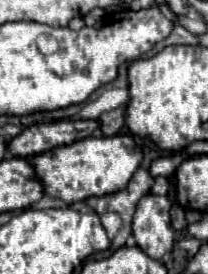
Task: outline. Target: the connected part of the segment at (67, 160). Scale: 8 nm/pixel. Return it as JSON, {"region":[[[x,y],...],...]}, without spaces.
{"region":[[[115,135],[115,137],[87,137],[71,145],[63,145],[47,153],[35,155],[29,163],[33,165],[35,177],[37,181],[41,181],[45,195],[61,199],[67,205],[73,205],[77,201],[95,195],[99,197],[105,193],[115,193],[117,189],[125,189],[129,177],[133,177],[141,161],[143,153],[139,151],[133,139],[129,135]]]}

